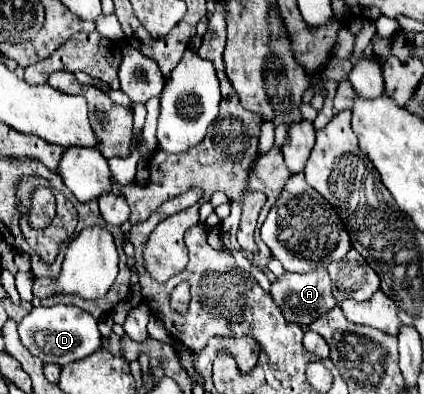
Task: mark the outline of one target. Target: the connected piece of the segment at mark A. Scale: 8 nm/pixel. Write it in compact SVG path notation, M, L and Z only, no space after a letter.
M326 269L308 271L308 273L288 273L286 271L284 275L276 277L276 281L270 285L270 293L272 293L274 303L282 309L282 315L290 323L298 323L298 325L310 325L314 319L318 319L320 315L324 315L336 305Z

